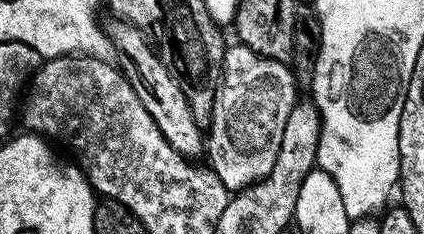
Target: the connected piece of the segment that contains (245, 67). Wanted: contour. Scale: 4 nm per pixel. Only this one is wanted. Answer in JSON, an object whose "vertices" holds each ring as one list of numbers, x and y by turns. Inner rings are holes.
{"vertices":[[237,42,227,47,204,152,207,157,210,155,210,171,218,175,228,190,252,186,272,170,276,154,280,154,280,138,288,114,292,114,296,102,290,66,280,60,264,58]]}

